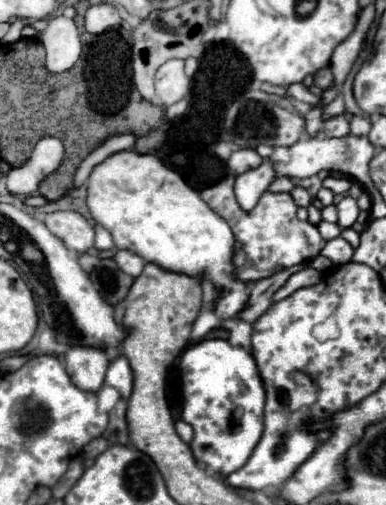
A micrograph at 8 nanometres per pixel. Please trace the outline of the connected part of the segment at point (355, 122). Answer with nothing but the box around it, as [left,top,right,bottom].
[350,116,370,136]

